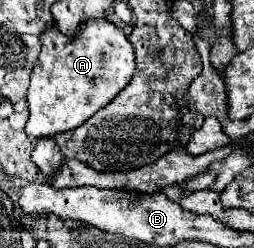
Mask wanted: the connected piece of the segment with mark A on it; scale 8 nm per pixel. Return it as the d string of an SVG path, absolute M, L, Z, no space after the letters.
M87 19L73 37L67 37L57 27L51 27L43 31L39 39L41 53L33 67L31 85L27 91L29 119L25 131L33 139L53 137L57 133L77 129L93 113L111 103L133 77L133 45L111 19Z

